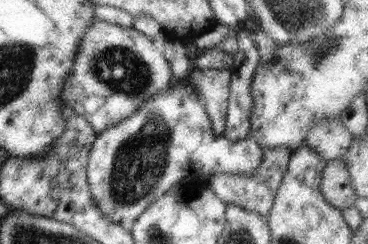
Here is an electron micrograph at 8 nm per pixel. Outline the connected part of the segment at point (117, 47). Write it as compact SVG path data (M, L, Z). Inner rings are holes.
M97 18L92 20L79 45L74 65L64 80L60 102L85 115L99 133L128 119L153 95L166 91L174 83L169 61L161 49L155 48L151 38L133 27L109 24Z

